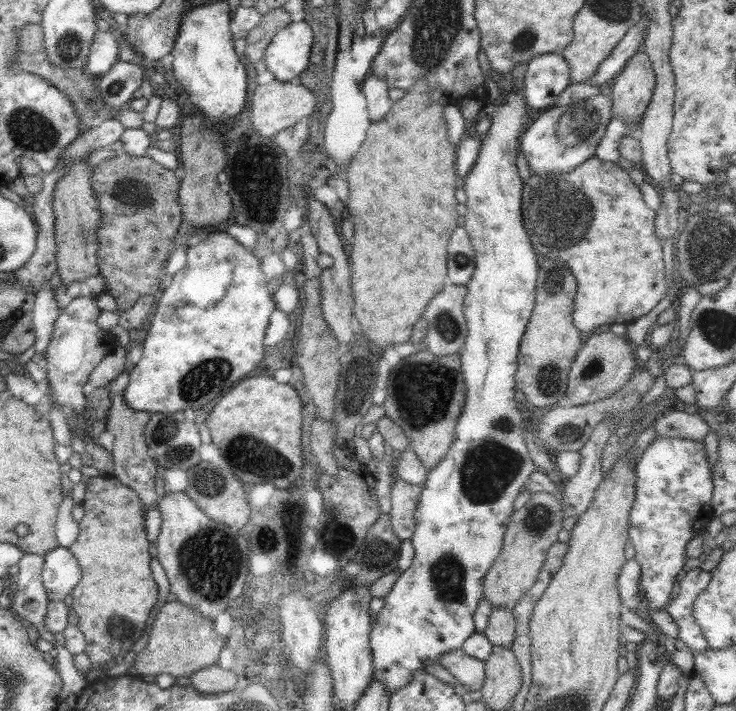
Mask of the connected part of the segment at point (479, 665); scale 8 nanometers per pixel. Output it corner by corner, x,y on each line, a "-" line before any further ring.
462,649
450,650
438,658
438,662
452,676
477,695
484,684
484,661
466,654

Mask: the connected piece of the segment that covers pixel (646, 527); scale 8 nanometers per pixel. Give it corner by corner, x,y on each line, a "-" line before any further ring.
656,437
635,464
635,474
629,541
635,548
633,559
641,567
640,594
650,610
661,610
670,602
676,578
685,569
686,544
716,516
711,506
714,480
704,444
680,438

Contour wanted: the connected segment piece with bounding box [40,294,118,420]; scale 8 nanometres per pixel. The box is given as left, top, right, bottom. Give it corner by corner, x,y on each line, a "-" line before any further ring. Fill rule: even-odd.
96,295
78,296
62,310
56,320
46,356
40,363
47,372
45,383
52,391
52,401
66,407
67,415
73,420
82,416
86,407
84,385
88,382
94,368
117,346
117,341
110,334
99,328
97,319
101,310
98,308

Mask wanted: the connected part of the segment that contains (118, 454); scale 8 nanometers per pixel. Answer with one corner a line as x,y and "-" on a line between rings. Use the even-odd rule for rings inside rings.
122,392
111,400
109,408
110,418
106,423
106,429
114,435
114,444
111,456
113,458
114,474
119,481
128,485
141,498
147,509
152,509
157,505
158,494
156,488
156,462
152,456
148,456
148,444
146,443
146,424
150,420
148,411
132,409
126,404
126,399

